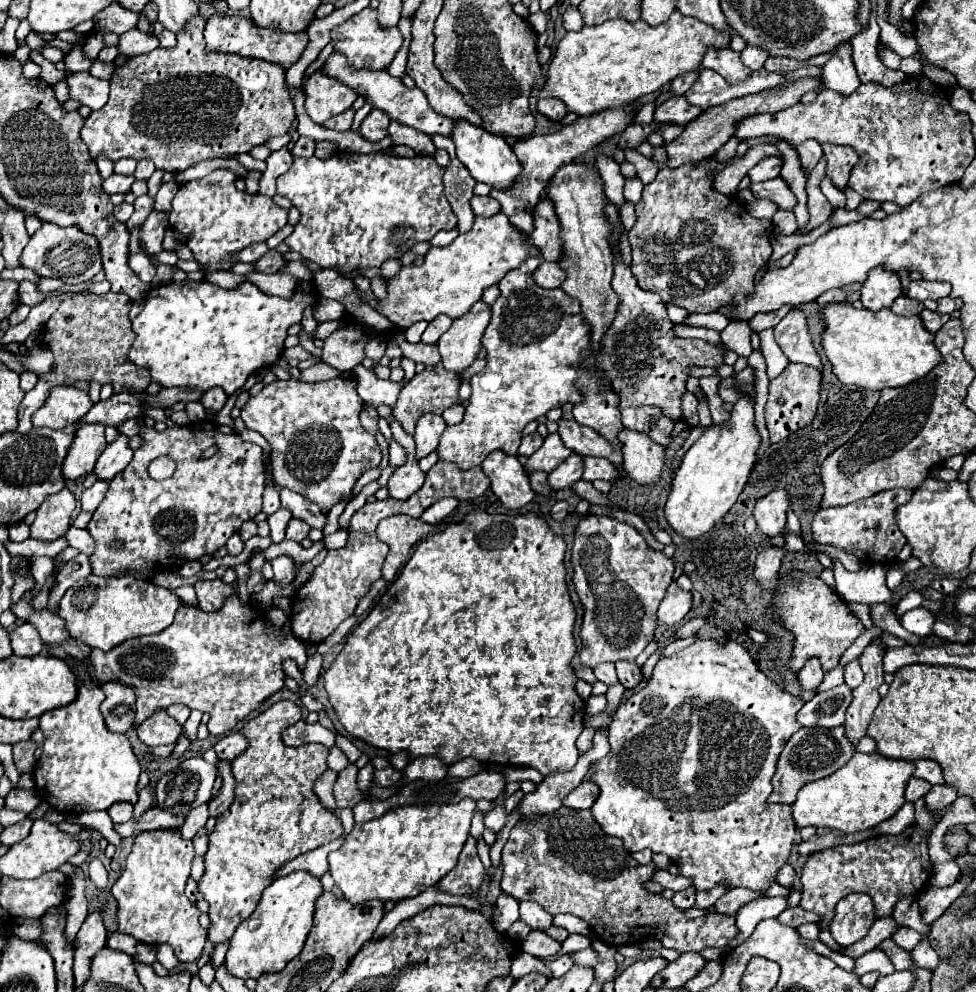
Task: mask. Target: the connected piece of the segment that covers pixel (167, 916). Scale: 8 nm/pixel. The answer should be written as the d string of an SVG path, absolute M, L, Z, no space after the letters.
M178 830L138 834L120 878L110 888L110 894L118 902L116 930L148 946L170 944L180 962L198 960L206 944L206 930L198 922L200 910L184 894L192 860L194 846L190 840L184 840Z

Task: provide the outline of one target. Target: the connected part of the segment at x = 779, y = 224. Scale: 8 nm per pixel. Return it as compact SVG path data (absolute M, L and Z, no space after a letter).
M776 210L776 214L772 216L772 224L774 224L774 232L778 234L794 234L796 232L796 222L794 222L794 212L792 210Z

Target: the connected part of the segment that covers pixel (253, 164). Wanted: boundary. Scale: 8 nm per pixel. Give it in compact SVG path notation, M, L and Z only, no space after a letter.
M242 154L242 156L238 156L236 160L238 160L244 168L248 168L248 170L258 170L258 172L264 172L264 170L266 170L266 162L260 162L260 160L256 160L256 158L248 156L248 154Z

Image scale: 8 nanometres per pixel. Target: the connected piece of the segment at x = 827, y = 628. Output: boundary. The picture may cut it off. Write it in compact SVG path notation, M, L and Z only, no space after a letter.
M788 572L782 574L782 580L784 584L780 586L780 592L770 612L776 612L782 626L796 636L790 670L798 672L812 656L820 658L822 668L826 672L832 670L838 664L844 650L864 632L862 622L846 608L844 600L838 594L834 594L820 578L812 578L806 572Z

